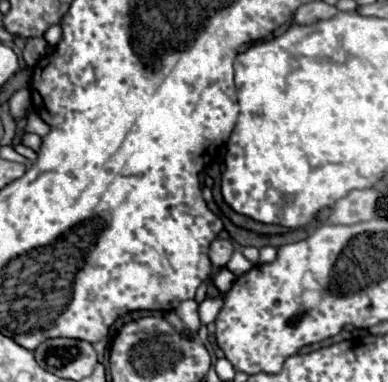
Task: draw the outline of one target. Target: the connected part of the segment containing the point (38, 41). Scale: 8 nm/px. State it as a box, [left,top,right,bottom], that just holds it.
[24,37,46,67]

